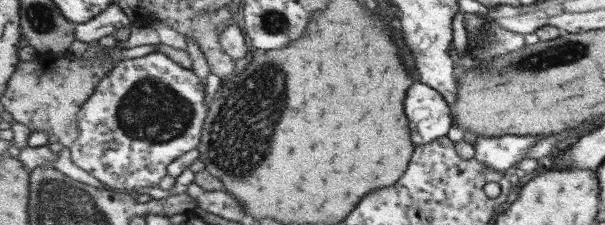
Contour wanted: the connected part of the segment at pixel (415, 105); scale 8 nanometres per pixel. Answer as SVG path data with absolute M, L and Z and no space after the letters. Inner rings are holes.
M425 83L411 87L407 115L411 115L411 127L415 127L415 143L421 146L447 138L455 121L452 105L445 95Z

